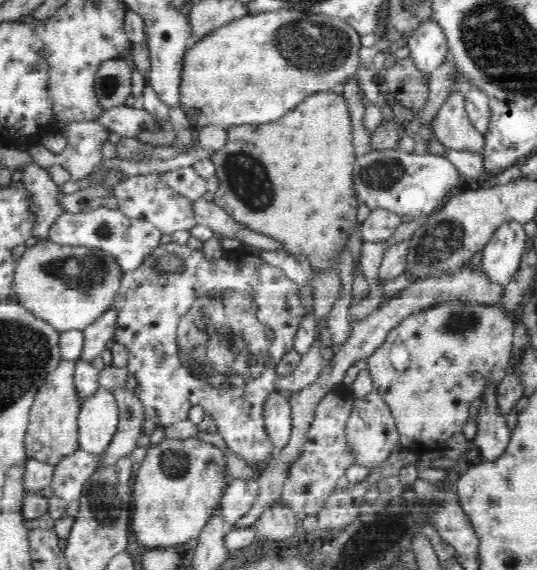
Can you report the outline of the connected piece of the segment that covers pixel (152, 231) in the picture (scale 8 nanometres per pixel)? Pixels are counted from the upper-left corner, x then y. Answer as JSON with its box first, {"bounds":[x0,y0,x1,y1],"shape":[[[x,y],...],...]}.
{"bounds":[47,207,161,274],"shape":[[[98,207],[78,214],[62,213],[50,227],[47,241],[58,246],[83,247],[87,251],[103,251],[117,265],[121,274],[137,273],[146,257],[159,247],[161,234],[149,222],[131,219],[119,210]]]}

